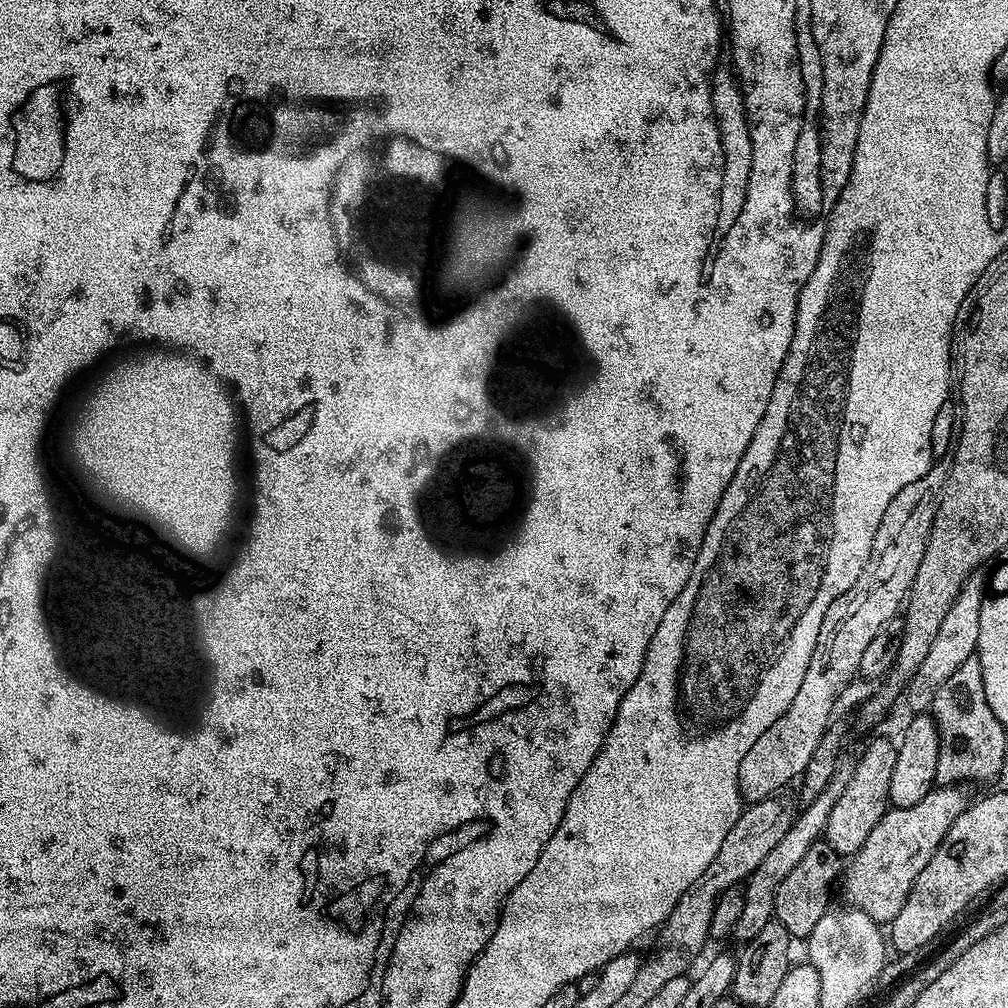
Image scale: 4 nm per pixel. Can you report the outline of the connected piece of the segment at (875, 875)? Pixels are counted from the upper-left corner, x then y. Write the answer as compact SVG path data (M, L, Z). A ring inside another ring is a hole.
M936 786L918 806L905 808L889 807L882 822L870 830L870 838L856 855L847 861L842 872L844 884L844 904L857 908L877 924L887 925L902 910L918 874L922 874L926 862L934 858L934 850L946 838L950 826L970 803L965 789L960 786Z

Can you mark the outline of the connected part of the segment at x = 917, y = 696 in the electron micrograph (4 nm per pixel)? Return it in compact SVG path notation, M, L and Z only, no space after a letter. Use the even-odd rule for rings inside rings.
M974 574L964 583L958 598L954 598L949 612L946 613L946 618L942 621L942 627L934 637L934 643L930 645L930 650L922 661L922 666L918 666L918 670L906 685L909 713L927 713L934 702L934 694L938 694L938 689L946 683L946 678L953 676L958 666L966 662L966 658L975 656L978 642L978 614L982 610L985 595L985 577L983 580L980 574Z

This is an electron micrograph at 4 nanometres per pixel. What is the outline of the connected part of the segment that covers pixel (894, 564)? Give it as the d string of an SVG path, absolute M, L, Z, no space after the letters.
M933 463L918 482L902 486L902 490L890 498L890 506L886 506L886 514L882 514L882 522L878 522L878 534L874 534L874 546L862 574L858 574L858 582L839 596L830 610L826 610L826 618L822 618L822 630L818 630L818 642L810 666L806 666L802 686L798 686L798 694L794 694L794 702L790 702L786 714L782 714L782 718L778 718L778 722L758 738L758 742L754 742L746 758L742 758L740 795L745 801L775 797L779 788L803 775L818 742L834 719L832 711L840 695L847 690L852 679L857 679L862 650L866 650L866 645L878 630L882 630L882 626L886 626L886 622L897 619L907 601L918 566L922 566L922 554L926 554L926 542L947 477L948 464Z

